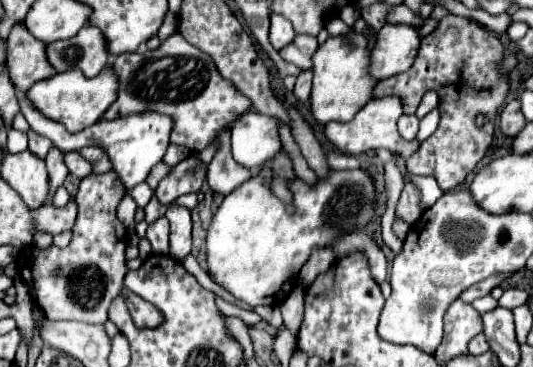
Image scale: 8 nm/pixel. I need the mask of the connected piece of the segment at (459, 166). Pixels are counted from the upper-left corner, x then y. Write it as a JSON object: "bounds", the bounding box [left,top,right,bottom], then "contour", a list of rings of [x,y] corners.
{"bounds":[374,17,510,191],"contour":[[[442,17],[438,27],[420,43],[416,63],[394,79],[384,79],[374,87],[374,99],[396,95],[403,103],[404,114],[413,114],[420,99],[430,89],[440,89],[440,123],[438,129],[420,143],[418,151],[406,161],[410,173],[436,177],[442,191],[458,187],[466,175],[486,155],[494,139],[494,119],[510,91],[508,75],[502,75],[500,65],[504,47],[488,29],[470,19]]]}

